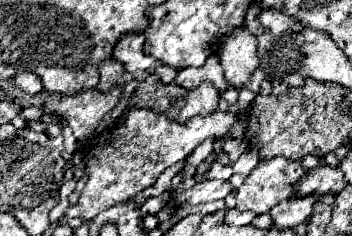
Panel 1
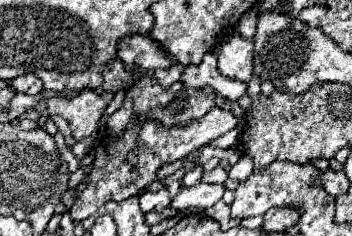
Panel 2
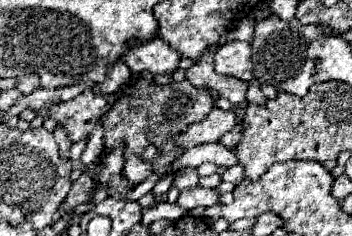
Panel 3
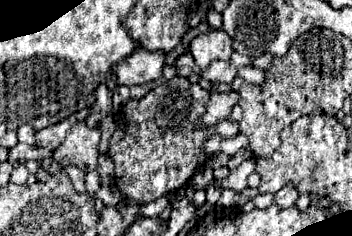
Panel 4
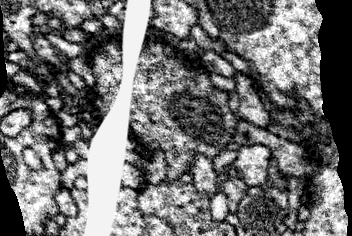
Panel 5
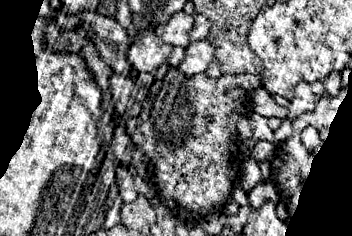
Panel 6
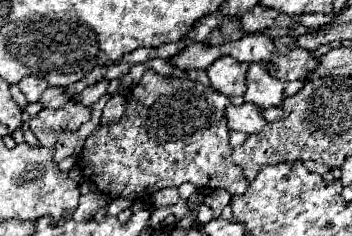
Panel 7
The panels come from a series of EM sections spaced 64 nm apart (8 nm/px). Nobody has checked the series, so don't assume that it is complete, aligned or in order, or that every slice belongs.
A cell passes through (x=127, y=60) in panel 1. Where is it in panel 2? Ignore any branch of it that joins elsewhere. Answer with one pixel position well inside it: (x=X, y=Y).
(x=138, y=53)

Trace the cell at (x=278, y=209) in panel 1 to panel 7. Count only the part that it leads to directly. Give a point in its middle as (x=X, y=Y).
(x=222, y=232)

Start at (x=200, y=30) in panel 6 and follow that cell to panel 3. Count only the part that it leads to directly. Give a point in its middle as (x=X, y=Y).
(x=255, y=96)

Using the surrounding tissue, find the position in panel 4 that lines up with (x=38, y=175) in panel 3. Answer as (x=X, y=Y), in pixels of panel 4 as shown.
(x=64, y=217)

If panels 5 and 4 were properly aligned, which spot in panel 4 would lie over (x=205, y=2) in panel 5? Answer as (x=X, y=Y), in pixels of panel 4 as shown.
(x=58, y=122)

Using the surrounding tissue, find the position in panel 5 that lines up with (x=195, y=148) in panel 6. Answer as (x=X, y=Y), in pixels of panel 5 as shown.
(x=154, y=101)

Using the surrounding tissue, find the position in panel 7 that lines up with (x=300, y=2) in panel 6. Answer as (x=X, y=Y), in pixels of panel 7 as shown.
(x=327, y=195)

